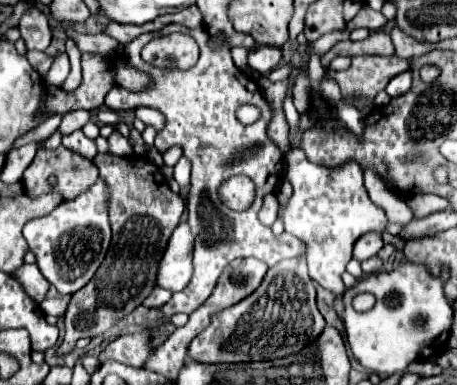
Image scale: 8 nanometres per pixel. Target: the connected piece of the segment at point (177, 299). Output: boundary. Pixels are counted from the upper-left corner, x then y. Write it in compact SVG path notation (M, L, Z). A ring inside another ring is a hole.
M166 25L162 31L156 31L156 33L146 33L146 35L140 35L136 37L132 43L126 45L126 51L124 51L124 59L130 61L130 65L134 69L144 69L150 77L152 77L152 85L144 87L142 91L128 91L128 89L122 89L122 87L114 87L108 95L112 95L111 98L111 110L114 111L126 111L139 106L152 107L156 111L160 111L164 117L166 117L166 125L162 127L162 131L156 135L156 149L158 153L163 154L173 145L182 147L182 153L184 157L190 159L192 163L192 185L190 185L190 191L188 191L188 223L196 235L196 241L194 241L194 275L192 275L192 281L186 285L186 289L178 291L172 295L172 299L162 307L164 311L164 319L168 319L170 315L174 313L192 313L196 311L212 293L212 289L216 287L216 281L218 281L218 275L222 273L222 267L226 267L226 263L230 263L232 259L253 257L268 264L271 268L278 265L282 259L292 259L292 257L306 257L306 245L300 243L298 237L292 237L288 233L282 233L282 235L274 235L270 227L262 225L258 221L258 211L262 207L262 199L266 193L274 193L276 191L276 185L280 181L280 177L284 177L284 155L282 151L268 139L266 135L266 127L272 119L272 109L268 105L268 101L260 95L262 91L258 89L256 81L250 79L246 73L242 73L234 63L232 63L232 57L230 57L230 47L228 45L220 45L216 49L210 47L210 35L204 27L198 27L198 29L188 29L184 25ZM174 31L182 31L190 37L194 37L194 41L200 45L200 59L198 63L190 69L190 71L164 71L164 69L156 69L148 63L142 61L140 57L140 51L142 47L156 39L156 37L164 37L164 35L170 35ZM240 105L254 105L260 109L260 119L252 125L242 125L238 119L236 119L236 111ZM246 149L256 149L256 153L252 157L240 157L236 159L238 153L244 153ZM232 175L248 175L254 183L256 183L256 199L252 203L250 209L242 211L242 213L234 213L226 207L222 207L220 199L218 199L218 187L222 181L226 181L228 177Z

